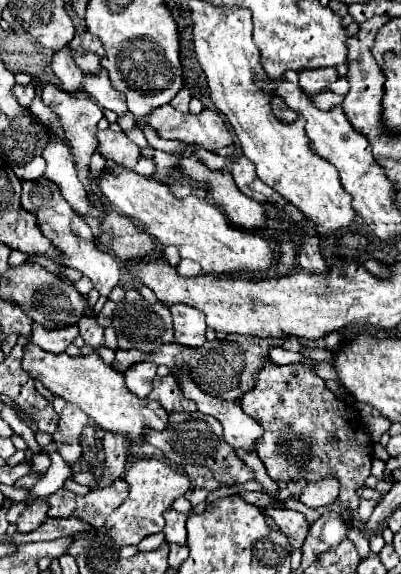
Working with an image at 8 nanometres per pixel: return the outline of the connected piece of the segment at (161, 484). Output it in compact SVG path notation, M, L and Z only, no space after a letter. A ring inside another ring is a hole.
M140 458L140 460L136 460L124 472L124 480L130 484L130 494L124 500L124 504L110 514L110 518L106 520L106 526L104 526L106 534L118 546L140 544L142 538L160 532L164 528L162 512L168 510L170 504L190 488L190 480L188 480L186 474L170 468L166 462L156 460L156 458Z

